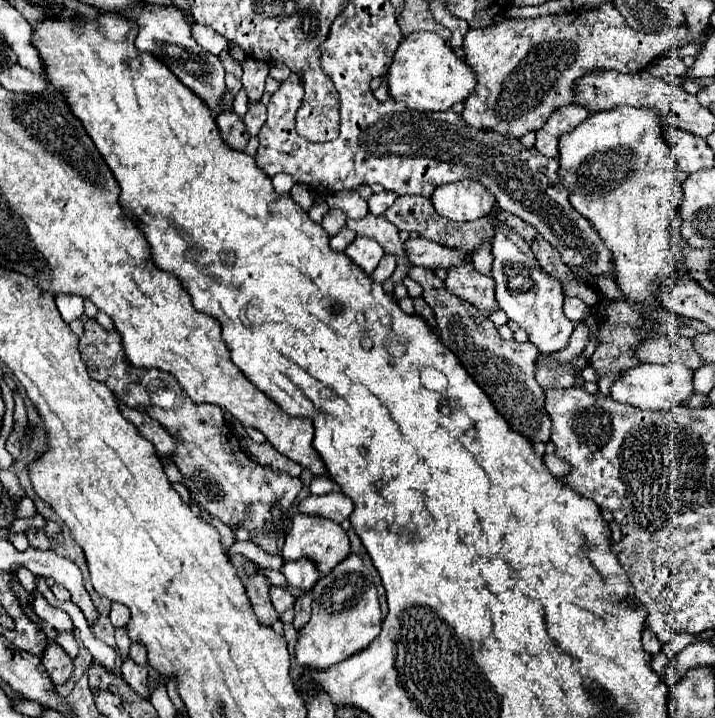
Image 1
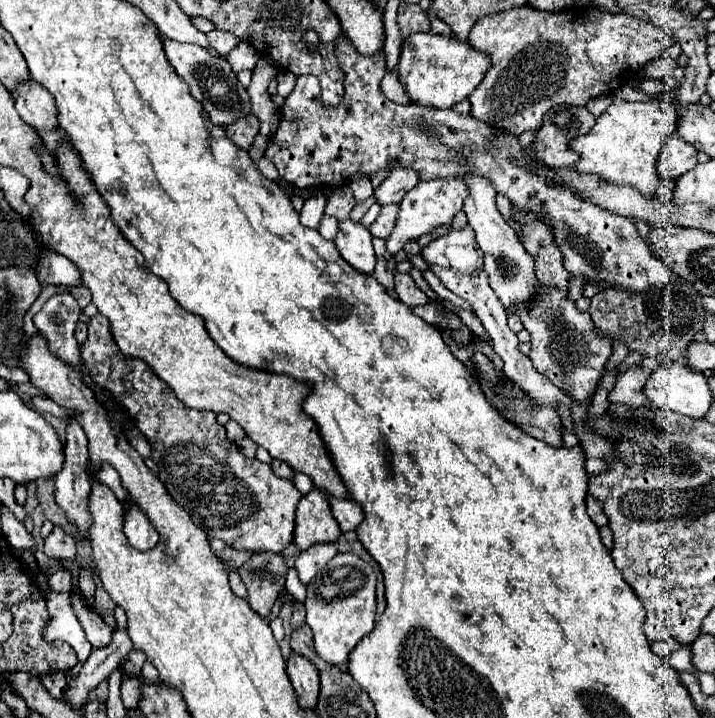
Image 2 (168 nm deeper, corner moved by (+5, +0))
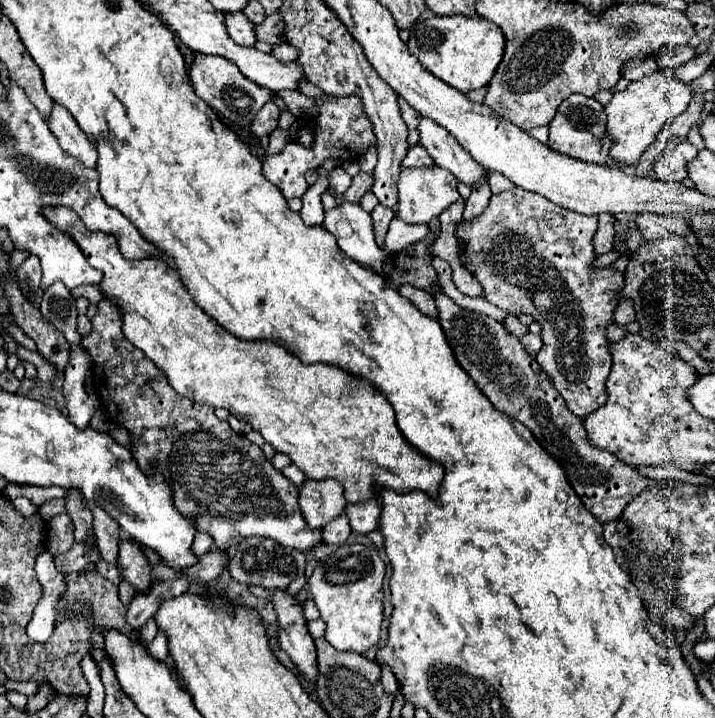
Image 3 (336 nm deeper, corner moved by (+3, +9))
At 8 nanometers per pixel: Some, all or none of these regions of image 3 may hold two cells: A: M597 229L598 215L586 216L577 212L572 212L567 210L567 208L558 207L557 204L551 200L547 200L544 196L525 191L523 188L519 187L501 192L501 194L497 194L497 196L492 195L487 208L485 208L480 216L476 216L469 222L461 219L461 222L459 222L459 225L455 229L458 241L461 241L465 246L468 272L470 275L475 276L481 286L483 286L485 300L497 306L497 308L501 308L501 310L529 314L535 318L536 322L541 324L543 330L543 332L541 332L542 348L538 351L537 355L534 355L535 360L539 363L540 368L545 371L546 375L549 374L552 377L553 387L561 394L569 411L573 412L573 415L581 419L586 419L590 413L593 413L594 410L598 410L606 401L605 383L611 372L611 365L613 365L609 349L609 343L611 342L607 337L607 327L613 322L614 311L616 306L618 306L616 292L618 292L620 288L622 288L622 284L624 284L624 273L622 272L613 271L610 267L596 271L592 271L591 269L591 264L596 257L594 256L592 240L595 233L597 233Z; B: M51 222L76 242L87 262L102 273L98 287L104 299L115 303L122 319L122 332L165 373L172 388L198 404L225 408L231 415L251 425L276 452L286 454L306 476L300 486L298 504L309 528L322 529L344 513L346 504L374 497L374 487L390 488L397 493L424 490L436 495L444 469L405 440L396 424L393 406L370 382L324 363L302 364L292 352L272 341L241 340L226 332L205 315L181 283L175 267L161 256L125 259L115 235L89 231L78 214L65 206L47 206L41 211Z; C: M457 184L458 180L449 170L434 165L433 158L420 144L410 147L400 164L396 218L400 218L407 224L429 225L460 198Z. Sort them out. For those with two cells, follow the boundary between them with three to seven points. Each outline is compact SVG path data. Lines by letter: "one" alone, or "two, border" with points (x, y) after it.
A: one
B: two, border (306, 479), (324, 479), (326, 477), (336, 479), (342, 486), (342, 495), (347, 503)
C: two, border (433, 165), (423, 167), (407, 166), (400, 171)

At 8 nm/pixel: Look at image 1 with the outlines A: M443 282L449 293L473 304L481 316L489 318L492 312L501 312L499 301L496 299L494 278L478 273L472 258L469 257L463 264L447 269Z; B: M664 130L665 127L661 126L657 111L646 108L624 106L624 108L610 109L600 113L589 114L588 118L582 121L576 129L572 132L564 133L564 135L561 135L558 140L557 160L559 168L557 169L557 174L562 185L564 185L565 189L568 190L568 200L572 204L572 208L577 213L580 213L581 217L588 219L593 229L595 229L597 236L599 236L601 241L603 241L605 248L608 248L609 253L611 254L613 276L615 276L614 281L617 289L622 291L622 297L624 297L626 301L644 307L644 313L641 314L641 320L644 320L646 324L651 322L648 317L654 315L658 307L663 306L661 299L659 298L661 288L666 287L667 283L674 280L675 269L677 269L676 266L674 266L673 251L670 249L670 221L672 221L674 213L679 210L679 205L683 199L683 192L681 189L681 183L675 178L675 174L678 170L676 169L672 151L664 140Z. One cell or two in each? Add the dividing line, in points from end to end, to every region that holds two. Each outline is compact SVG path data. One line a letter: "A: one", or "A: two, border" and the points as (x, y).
A: one
B: one

